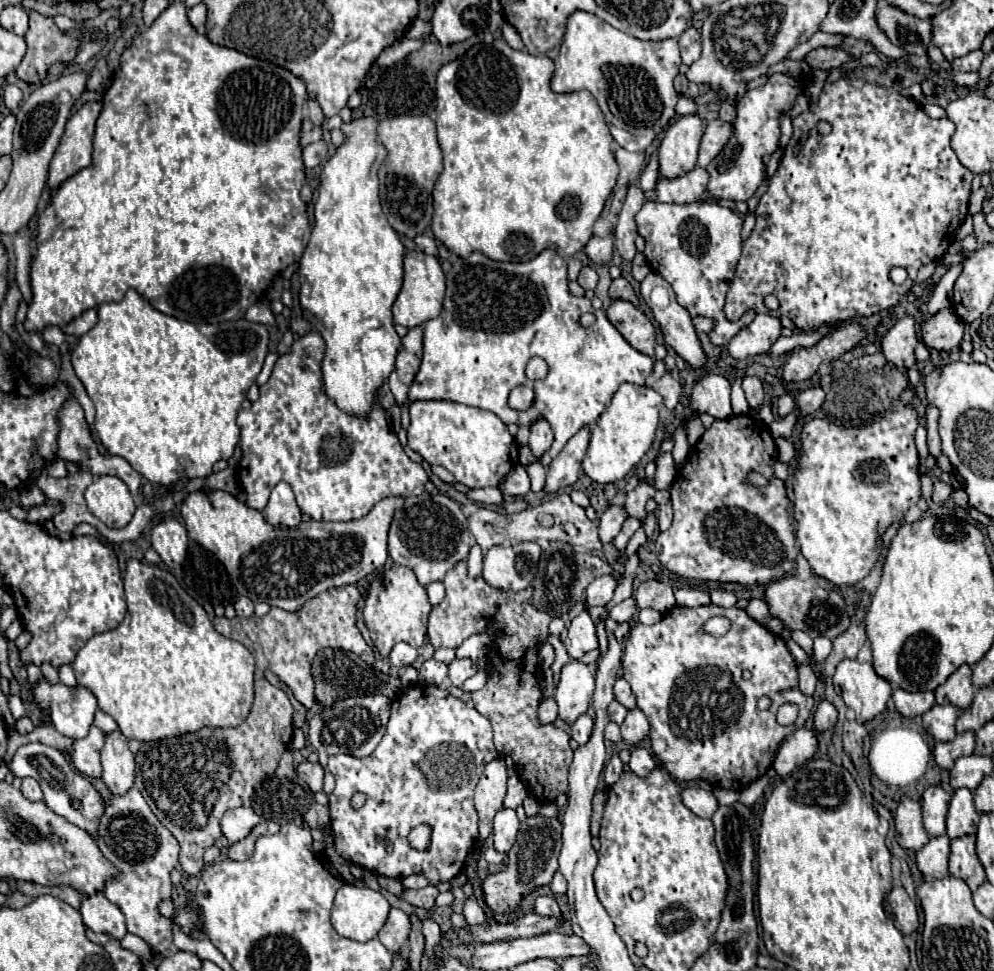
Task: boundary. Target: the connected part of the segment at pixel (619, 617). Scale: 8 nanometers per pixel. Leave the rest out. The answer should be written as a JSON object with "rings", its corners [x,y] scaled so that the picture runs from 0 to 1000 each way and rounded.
{"rings":[[[631,616],[631,618],[623,620],[621,624],[617,624],[615,630],[613,630],[613,634],[615,634],[621,643],[627,643],[627,641],[635,641],[637,634],[639,634],[639,630],[641,630],[639,618],[637,618],[637,616]]]}

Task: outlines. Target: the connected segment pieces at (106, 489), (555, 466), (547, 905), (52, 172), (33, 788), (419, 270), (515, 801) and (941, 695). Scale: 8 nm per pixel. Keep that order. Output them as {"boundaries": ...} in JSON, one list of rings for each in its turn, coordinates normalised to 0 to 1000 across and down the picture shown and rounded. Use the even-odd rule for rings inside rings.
{"boundaries":[[[[98,490],[86,505],[86,517],[94,531],[110,544],[126,544],[136,527],[136,517],[118,490]]],[[[585,441],[585,445],[580,445],[580,449],[576,449],[570,455],[564,468],[556,472],[556,476],[550,482],[550,494],[546,503],[550,509],[562,507],[580,496],[582,486],[585,486],[585,474],[593,459],[591,449],[593,449],[593,441]]],[[[544,923],[540,925],[538,929],[538,939],[542,943],[564,943],[564,937],[562,937],[562,931],[558,929],[558,925],[552,925],[552,923]]],[[[88,105],[75,115],[75,119],[71,119],[71,124],[67,124],[65,138],[61,140],[49,173],[49,189],[53,196],[63,185],[92,169],[92,146],[102,113],[102,105]]],[[[23,801],[21,816],[23,816],[23,820],[29,822],[29,824],[43,824],[43,816],[41,816],[37,803],[33,803],[33,801]]],[[[422,257],[407,262],[407,286],[405,297],[395,313],[395,327],[399,334],[407,338],[418,338],[428,334],[430,330],[436,330],[444,321],[444,311],[448,305],[448,282],[440,268],[440,264],[430,264]]],[[[516,797],[512,799],[512,805],[510,805],[510,820],[508,820],[508,832],[520,832],[528,820],[530,820],[530,807],[526,805],[526,801],[522,797]]],[[[973,684],[965,686],[951,704],[943,706],[941,717],[943,717],[943,725],[959,725],[967,731],[975,729],[975,725],[979,723],[979,704],[977,704],[977,688]]]]}

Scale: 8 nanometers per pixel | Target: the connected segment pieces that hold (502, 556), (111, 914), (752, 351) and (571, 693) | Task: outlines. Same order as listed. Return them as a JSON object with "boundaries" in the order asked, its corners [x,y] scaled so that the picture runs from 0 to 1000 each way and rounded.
{"boundaries":[[[[538,558],[496,562],[486,575],[486,597],[508,610],[524,610],[534,604],[544,564]]],[[[104,919],[88,923],[79,935],[84,950],[88,956],[92,956],[98,962],[110,962],[114,966],[124,966],[128,962],[126,943],[122,937],[112,931]]],[[[762,323],[756,336],[747,338],[731,356],[733,365],[741,371],[749,371],[754,367],[770,365],[778,356],[778,352],[786,346],[786,332],[774,323]]],[[[574,680],[564,690],[564,700],[558,709],[558,723],[560,723],[560,737],[568,746],[576,746],[585,735],[591,733],[593,725],[597,723],[599,713],[599,696],[591,684]]]]}

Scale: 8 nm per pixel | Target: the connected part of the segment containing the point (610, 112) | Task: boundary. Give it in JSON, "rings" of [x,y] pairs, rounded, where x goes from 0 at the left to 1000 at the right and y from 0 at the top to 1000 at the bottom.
{"rings":[[[580,10],[570,21],[554,93],[593,93],[609,119],[617,144],[633,157],[649,157],[679,117],[677,111],[683,101],[677,82],[683,76],[683,68],[685,58],[679,39],[647,43],[617,29],[595,12]]]}

